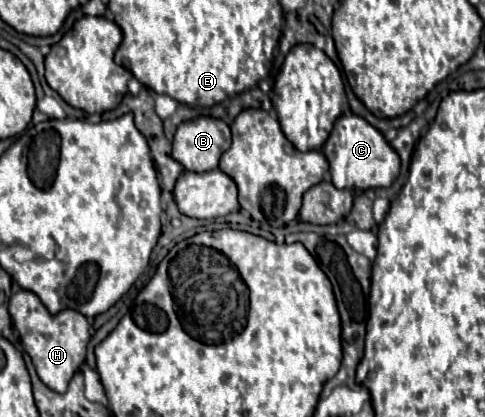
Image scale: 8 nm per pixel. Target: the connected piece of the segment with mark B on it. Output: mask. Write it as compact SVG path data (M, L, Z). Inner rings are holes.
M196 118L178 126L172 142L172 158L190 172L216 170L230 142L230 128L224 120Z

